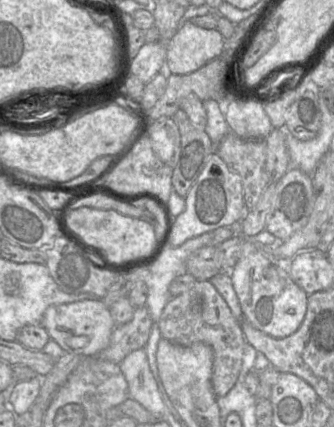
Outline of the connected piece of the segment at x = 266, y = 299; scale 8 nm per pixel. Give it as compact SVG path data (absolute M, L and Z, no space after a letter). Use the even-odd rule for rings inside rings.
M252 251L249 255L241 257L229 273L243 318L253 327L275 338L287 337L298 330L307 311L309 294L291 279L287 271L287 264L276 261L264 251Z

